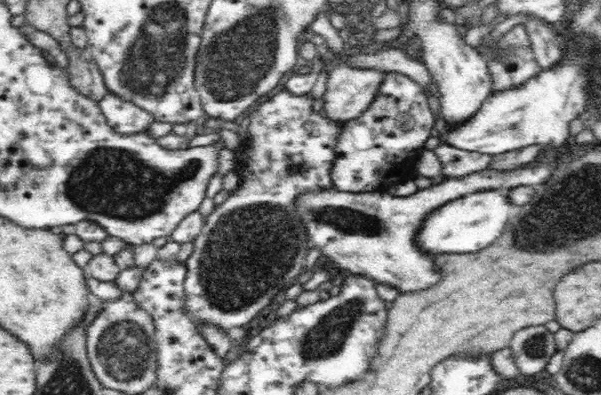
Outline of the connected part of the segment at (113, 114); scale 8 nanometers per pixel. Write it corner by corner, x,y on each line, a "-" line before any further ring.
113,92
105,95
99,103
106,119
118,133
145,132
153,123
158,122
152,113

